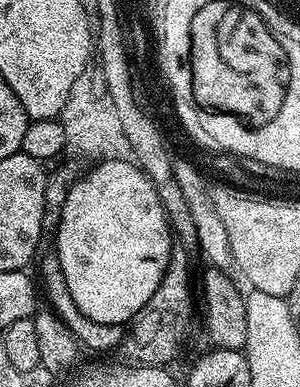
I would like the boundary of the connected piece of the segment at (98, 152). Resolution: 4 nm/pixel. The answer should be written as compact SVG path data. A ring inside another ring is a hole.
M89 72L76 79L61 111L59 119L64 126L66 149L72 159L82 164L94 164L102 159L130 159L132 148L123 132L119 114L115 111L115 102L112 102L107 94L101 94L101 96L93 94L90 86L92 80L92 73Z

